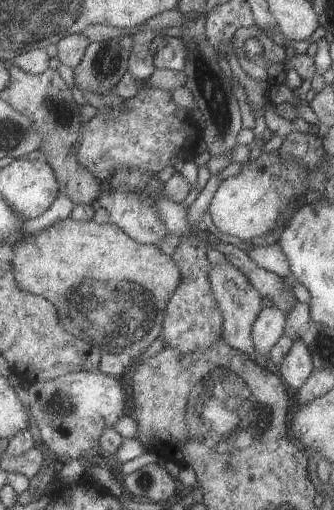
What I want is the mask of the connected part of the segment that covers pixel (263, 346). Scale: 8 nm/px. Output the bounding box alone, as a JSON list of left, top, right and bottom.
[252,306,286,359]

